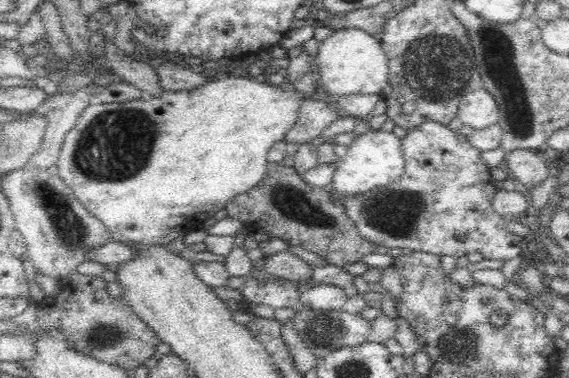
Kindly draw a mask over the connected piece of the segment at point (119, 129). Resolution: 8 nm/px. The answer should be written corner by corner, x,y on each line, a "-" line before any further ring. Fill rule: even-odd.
227,74
227,76
223,76
223,78
215,77
215,80
206,80
203,85
191,88
191,89
163,89
156,93
155,95
143,94
143,96
139,96
139,98
133,98
133,100
125,100
125,102
99,102
99,103
91,103
81,114
79,120
75,123
75,126
67,132
65,135
63,144
60,148
60,155
58,158
58,169
61,175
62,180
65,180
65,184
69,186
69,188
77,194
77,198
82,202
84,207
91,213
95,218
98,218
110,232
112,232
111,239
112,240
128,240
128,242
171,242
174,238
176,238
179,233
184,234
187,231
195,230
199,224
197,224
197,218
199,221
203,220
212,220
213,215
216,212
220,212
226,206
226,204
232,200
233,197
237,195
243,194
247,192
247,190
251,190
257,182
265,176
266,168
268,165
268,152
269,149
272,148
273,145
278,142
285,141
285,137
287,136
289,130
293,128
293,125
296,124
297,119
300,117
300,108
305,100
306,96
299,92
299,90
295,90
293,86
275,86
275,84
269,84
269,82
259,82
259,80
255,80
253,76
231,76
231,74

